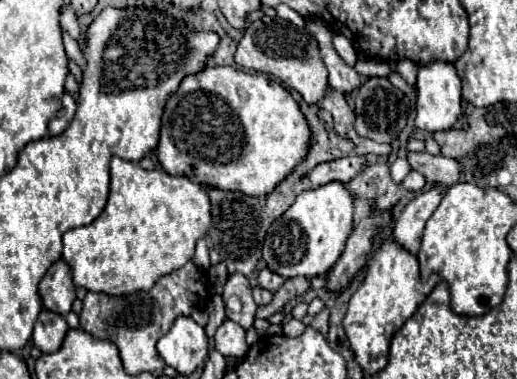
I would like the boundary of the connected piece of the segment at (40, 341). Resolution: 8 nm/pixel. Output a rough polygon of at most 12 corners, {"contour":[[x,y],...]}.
{"contour":[[40,311],[32,341],[42,353],[60,349],[66,319]]}

